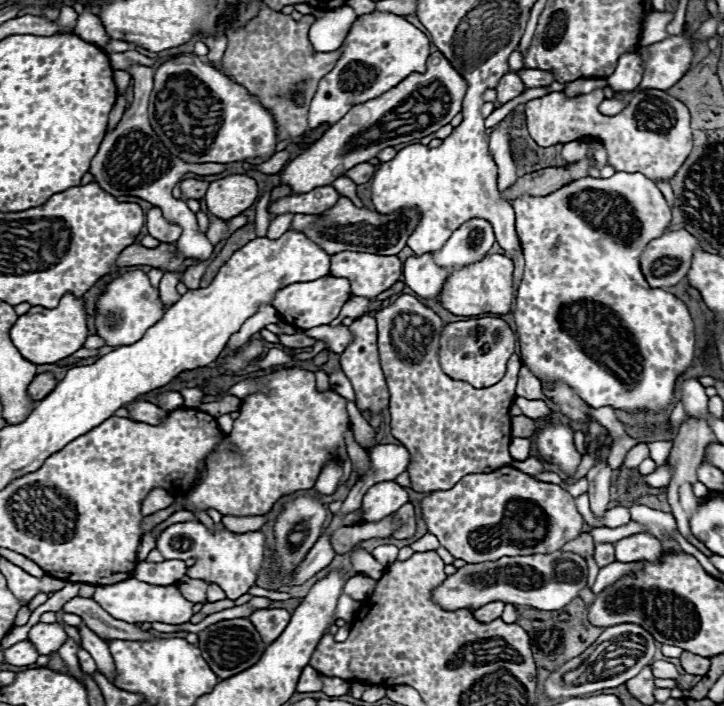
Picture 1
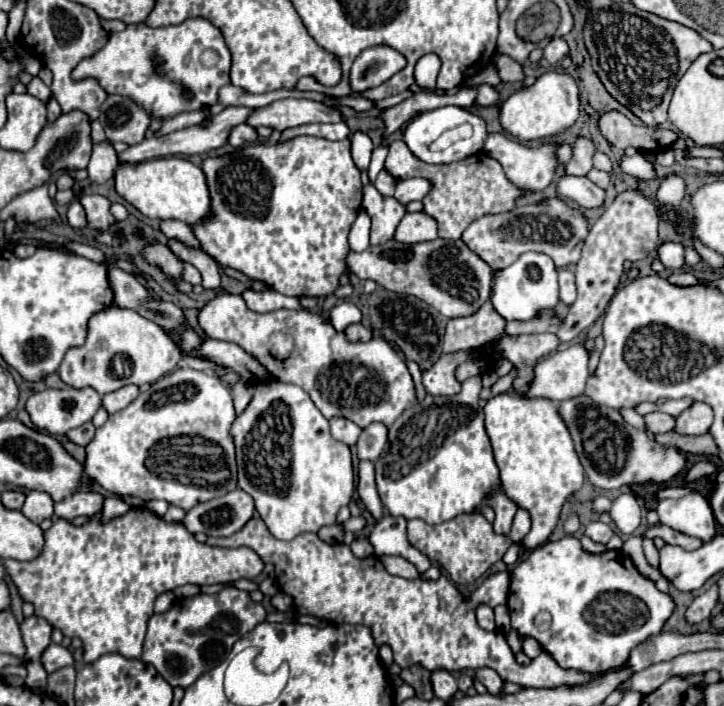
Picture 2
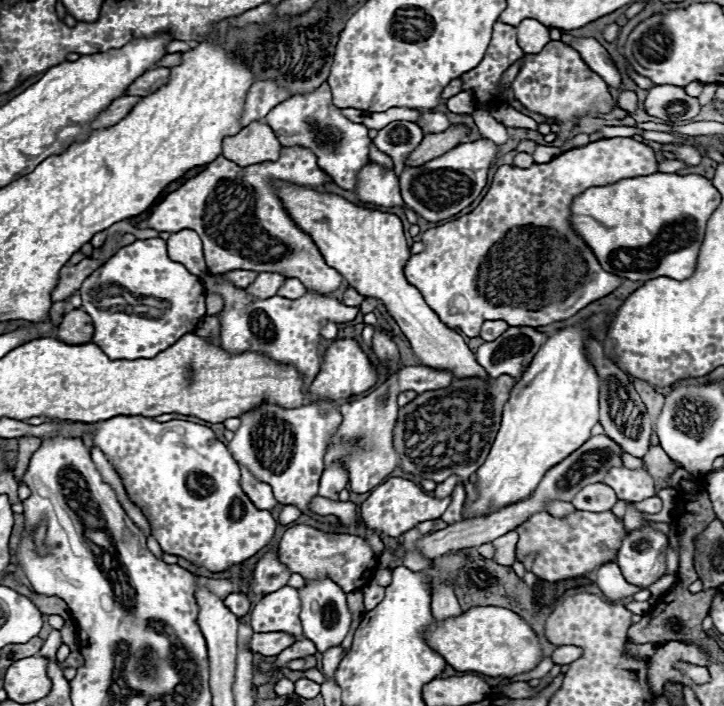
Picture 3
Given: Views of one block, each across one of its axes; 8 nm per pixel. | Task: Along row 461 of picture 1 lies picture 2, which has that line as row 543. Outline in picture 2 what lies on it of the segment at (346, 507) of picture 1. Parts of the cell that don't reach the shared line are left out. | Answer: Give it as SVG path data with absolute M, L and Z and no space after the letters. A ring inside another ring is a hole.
M386 514L376 526L372 528L368 536L370 544L374 546L376 556L384 554L398 554L406 560L410 560L420 572L426 572L430 568L430 560L420 554L406 538L406 520L404 518L394 518Z

